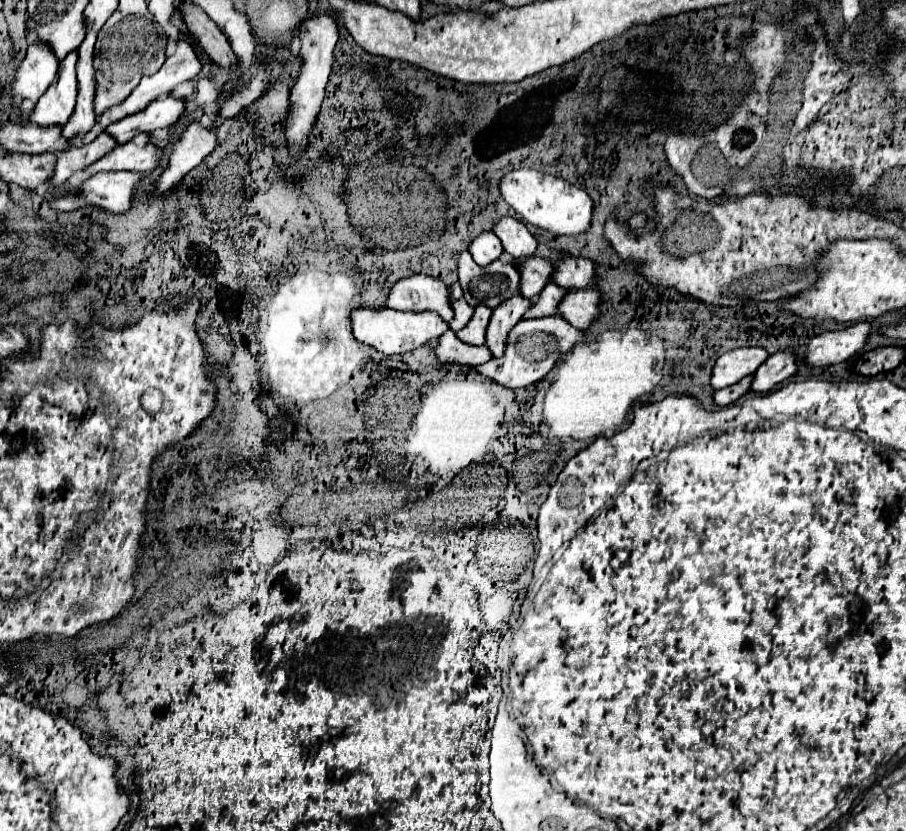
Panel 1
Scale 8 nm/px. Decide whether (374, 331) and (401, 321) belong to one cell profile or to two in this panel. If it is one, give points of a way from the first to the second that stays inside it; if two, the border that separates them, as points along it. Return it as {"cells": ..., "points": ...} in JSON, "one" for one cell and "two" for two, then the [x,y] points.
{"cells":"one","points":[[387,327]]}

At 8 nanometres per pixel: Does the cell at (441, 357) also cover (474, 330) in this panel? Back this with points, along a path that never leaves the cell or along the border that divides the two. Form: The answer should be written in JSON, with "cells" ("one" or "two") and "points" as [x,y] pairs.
{"cells":"two","points":[[455,331],[456,336],[458,336],[458,338],[462,340],[462,342],[465,342],[466,344],[471,344],[472,346],[485,345]]}

